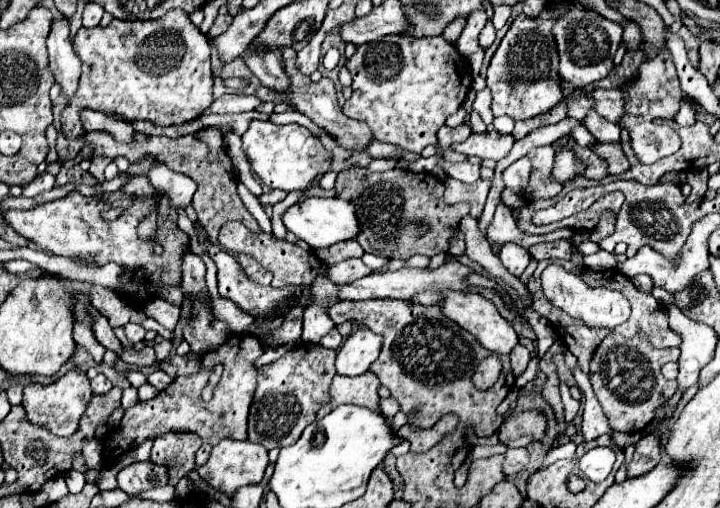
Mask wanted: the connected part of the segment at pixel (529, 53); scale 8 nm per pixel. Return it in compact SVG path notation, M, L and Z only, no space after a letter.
M548 4L538 18L520 14L512 22L486 72L486 84L492 86L494 116L510 116L512 120L534 118L548 112L564 98L558 86L558 52L552 36L552 26L560 12L562 8L558 4Z

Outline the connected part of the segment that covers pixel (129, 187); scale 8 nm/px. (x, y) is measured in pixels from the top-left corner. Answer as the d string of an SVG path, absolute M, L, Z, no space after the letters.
M136 175L131 178L121 191L137 198L147 195L154 196L158 203L161 200L161 196L156 193L155 188L151 184L149 185L148 179L143 175Z

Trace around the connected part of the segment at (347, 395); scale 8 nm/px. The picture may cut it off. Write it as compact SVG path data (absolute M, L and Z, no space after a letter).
M372 372L354 376L354 378L336 374L332 380L332 386L330 386L330 402L320 408L318 418L324 418L340 404L366 406L366 408L374 408L378 412L378 394L376 394L378 386L380 386L380 380Z

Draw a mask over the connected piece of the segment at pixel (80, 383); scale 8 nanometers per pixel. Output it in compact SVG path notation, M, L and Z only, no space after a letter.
M72 370L50 386L38 386L38 384L26 386L22 406L26 410L26 418L30 418L32 424L44 426L54 436L72 436L78 430L78 422L80 422L84 410L88 408L90 398L92 398L90 380L86 378L84 372Z

